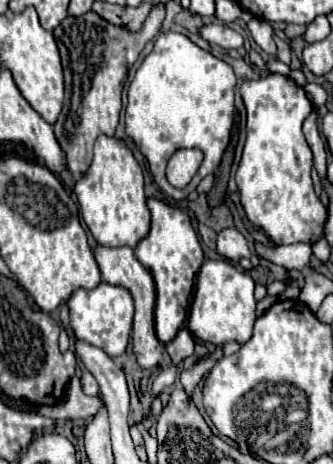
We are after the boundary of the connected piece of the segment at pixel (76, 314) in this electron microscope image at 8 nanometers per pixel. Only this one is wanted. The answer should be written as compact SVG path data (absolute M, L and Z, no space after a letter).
M102 281L96 289L76 289L66 305L70 309L70 323L78 339L104 349L112 357L118 357L126 351L134 315L134 303L128 289Z

